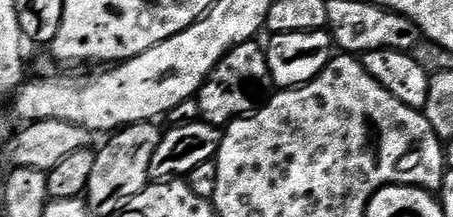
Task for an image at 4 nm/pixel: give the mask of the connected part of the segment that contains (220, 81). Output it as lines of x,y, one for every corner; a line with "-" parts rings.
258,42
236,46
214,67
212,74
202,83
202,89
198,91
196,99
202,120
208,124
225,126
242,116
250,115
251,112
261,108
271,95
269,80
270,71
265,47
261,43
258,45

